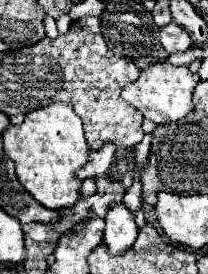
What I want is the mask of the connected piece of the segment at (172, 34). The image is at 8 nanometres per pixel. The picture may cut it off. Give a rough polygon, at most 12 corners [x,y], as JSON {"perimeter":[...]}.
{"perimeter":[[170,23],[160,29],[160,43],[168,53],[186,51],[192,39],[184,27]]}

